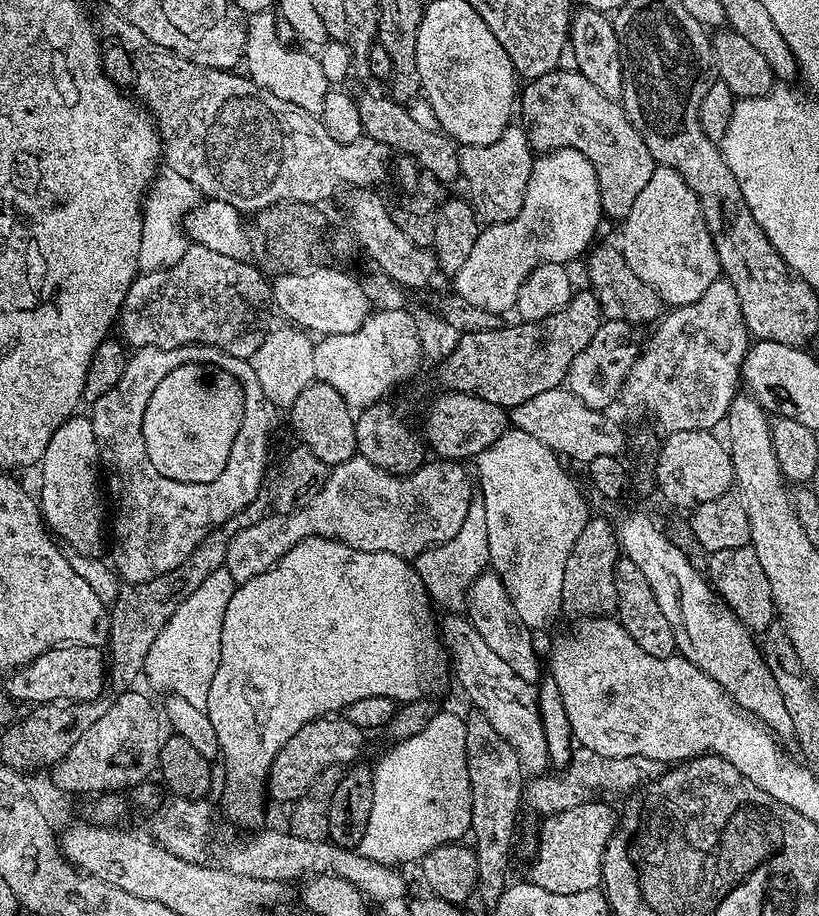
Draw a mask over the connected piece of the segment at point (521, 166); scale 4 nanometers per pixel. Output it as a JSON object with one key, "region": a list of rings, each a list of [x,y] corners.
{"region":[[[511,124],[497,142],[487,143],[486,146],[461,145],[457,152],[461,177],[466,182],[467,195],[477,215],[488,224],[513,220],[525,201],[525,188],[535,160],[525,129]]]}

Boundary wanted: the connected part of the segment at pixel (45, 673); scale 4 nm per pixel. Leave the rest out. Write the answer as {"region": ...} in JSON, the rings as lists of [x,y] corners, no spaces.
{"region":[[[62,644],[59,648],[46,650],[46,654],[40,654],[34,662],[15,669],[9,676],[12,677],[5,682],[4,688],[14,699],[40,704],[36,706],[52,706],[57,702],[97,700],[105,695],[110,668],[101,649],[91,648],[88,644]]]}

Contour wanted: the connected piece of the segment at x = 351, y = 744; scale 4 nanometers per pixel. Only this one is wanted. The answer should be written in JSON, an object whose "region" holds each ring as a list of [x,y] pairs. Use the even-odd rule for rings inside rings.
{"region":[[[329,714],[321,716],[319,720],[311,720],[290,742],[278,750],[278,754],[272,763],[272,770],[268,773],[267,791],[276,800],[281,800],[285,806],[291,805],[307,794],[308,787],[326,770],[326,766],[352,766],[361,759],[360,751],[364,748],[365,729],[354,726],[343,715]]]}

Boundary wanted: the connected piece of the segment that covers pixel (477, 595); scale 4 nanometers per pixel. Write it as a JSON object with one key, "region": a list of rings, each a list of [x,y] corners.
{"region":[[[486,570],[468,588],[468,599],[466,601],[466,619],[482,634],[486,646],[518,674],[527,684],[535,685],[541,679],[540,660],[536,657],[536,644],[532,641],[533,629],[518,618],[518,610],[514,610],[514,602],[510,602],[510,594],[506,586],[500,581],[499,576],[491,570]]]}

